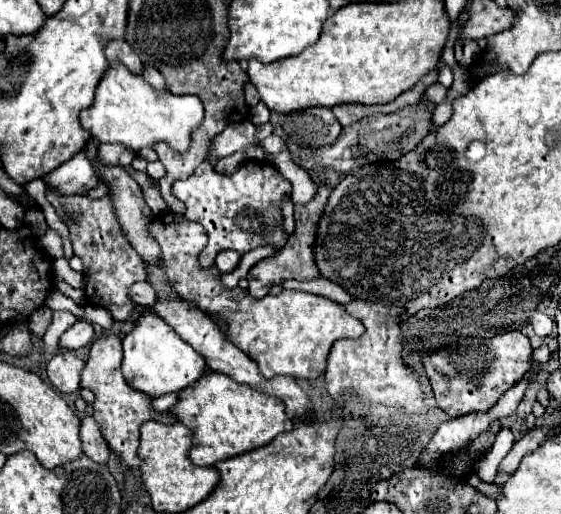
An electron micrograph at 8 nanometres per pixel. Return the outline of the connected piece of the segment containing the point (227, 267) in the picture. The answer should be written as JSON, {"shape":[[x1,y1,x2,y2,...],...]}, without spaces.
{"shape":[[220,251,218,257,216,257,216,267,222,273,228,273,238,265,238,261,240,261,240,253,236,253,236,251]]}

